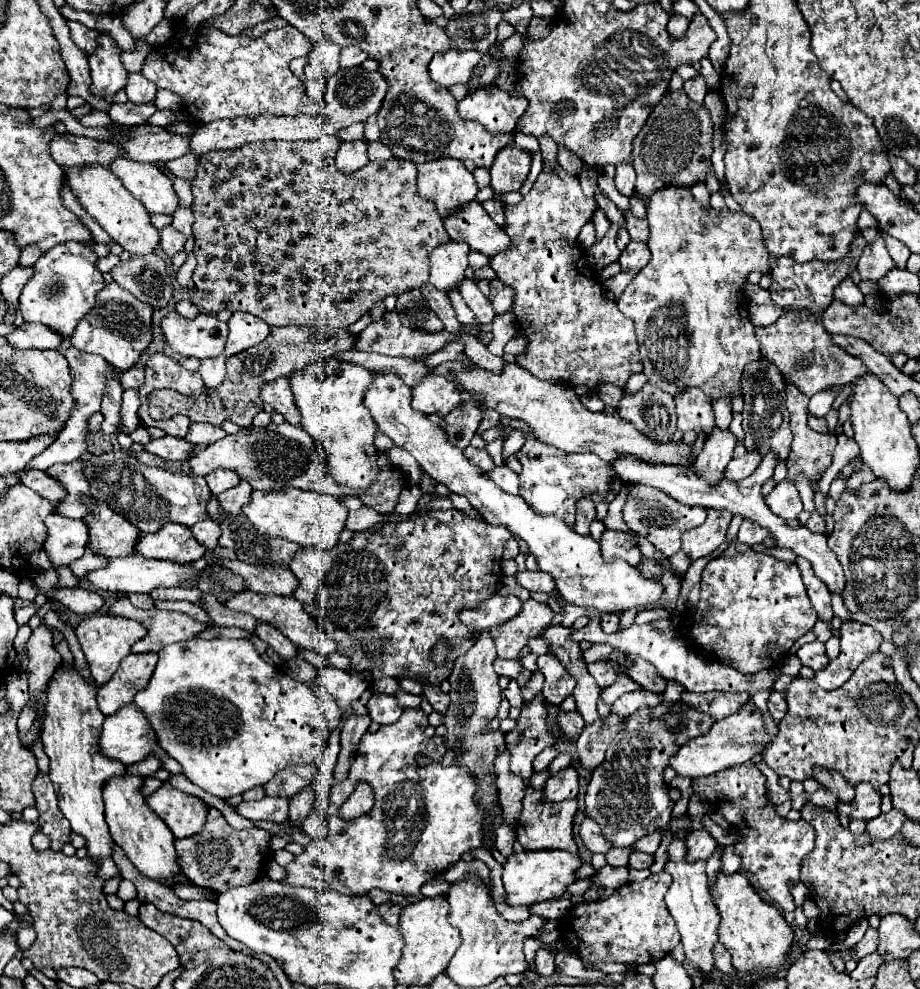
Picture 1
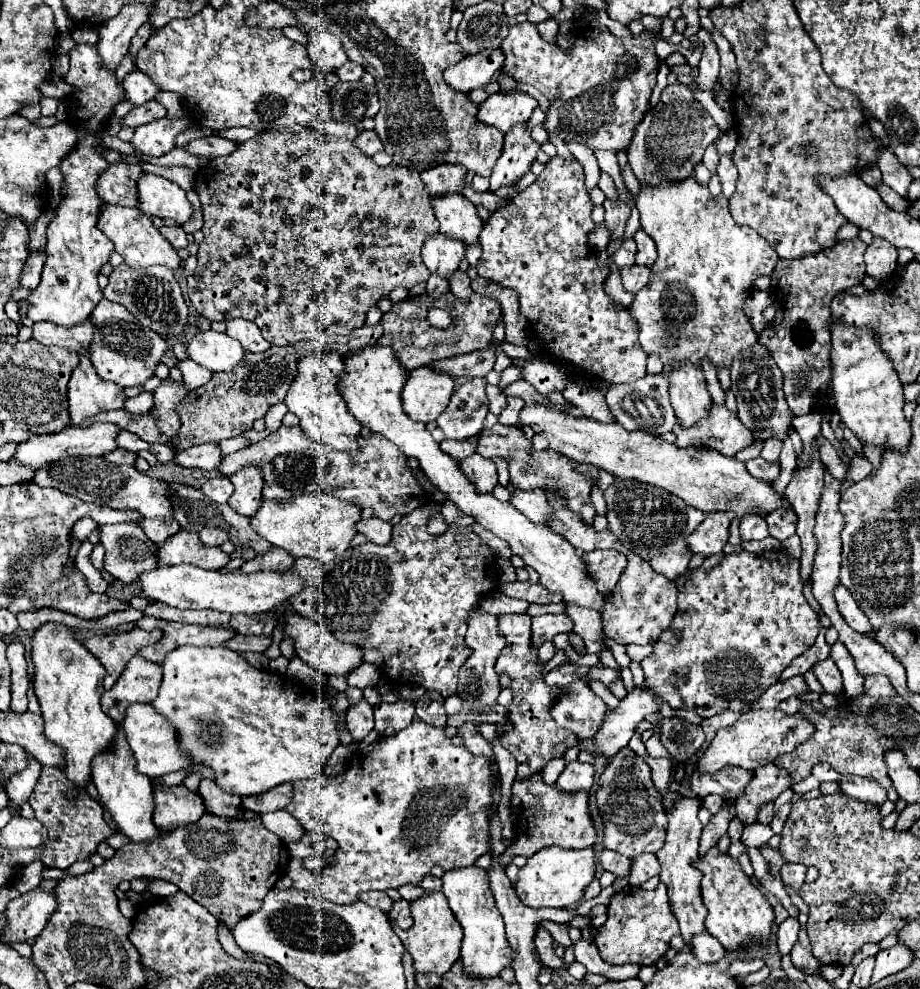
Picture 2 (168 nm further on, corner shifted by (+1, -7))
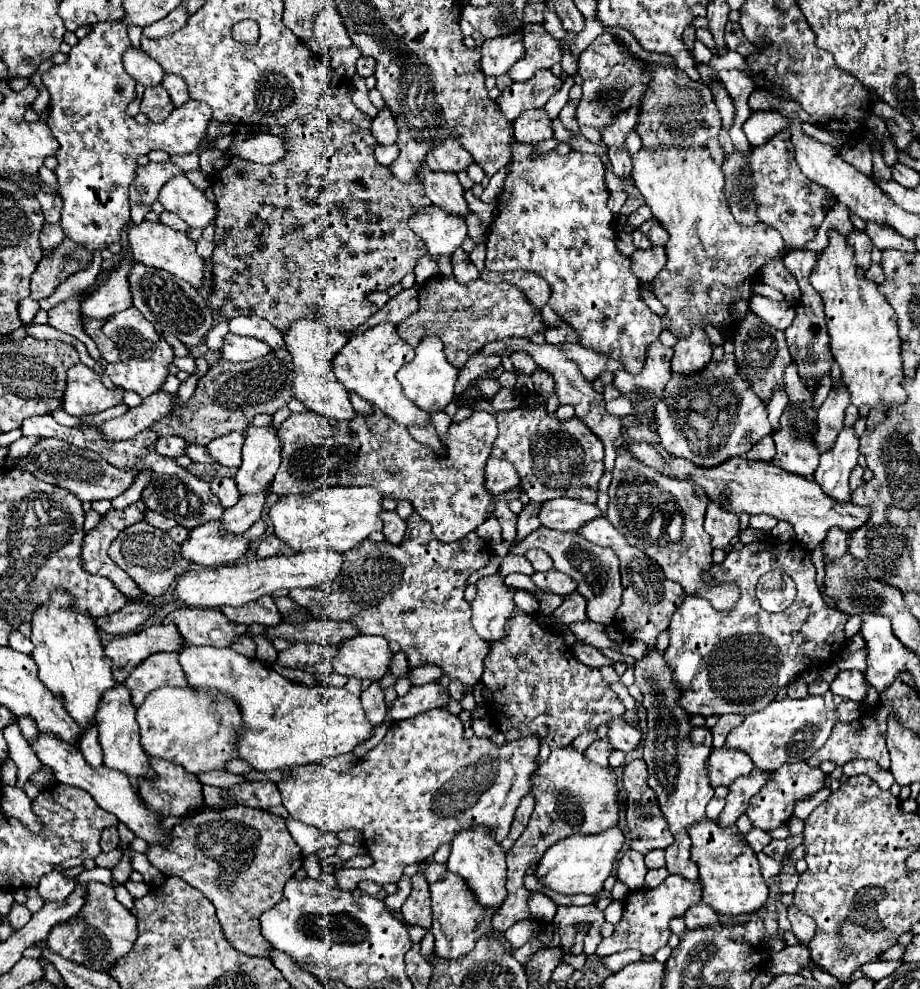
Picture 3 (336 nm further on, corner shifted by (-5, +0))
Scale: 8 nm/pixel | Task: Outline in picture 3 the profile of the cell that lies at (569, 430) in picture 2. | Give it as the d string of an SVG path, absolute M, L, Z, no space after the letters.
M647 442L631 444L629 450L645 464L667 472L671 476L677 476L677 480L693 480L695 484L703 486L709 500L721 502L725 510L729 512L747 512L747 514L769 514L777 520L785 520L793 526L795 536L799 542L803 542L809 550L813 550L817 544L821 544L831 528L839 528L845 534L851 534L853 530L861 528L865 520L869 520L869 508L857 506L851 502L837 502L829 498L821 486L815 480L809 480L805 476L797 476L791 472L785 472L783 468L777 468L769 462L753 462L747 458L731 458L721 466L715 468L701 468L691 464L683 458L669 458L663 460L655 448Z

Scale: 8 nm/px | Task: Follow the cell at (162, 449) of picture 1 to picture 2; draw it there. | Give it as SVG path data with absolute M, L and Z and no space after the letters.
M215 443L207 445L195 445L185 451L175 451L173 463L179 463L183 467L199 467L203 471L213 471L221 463L221 451Z

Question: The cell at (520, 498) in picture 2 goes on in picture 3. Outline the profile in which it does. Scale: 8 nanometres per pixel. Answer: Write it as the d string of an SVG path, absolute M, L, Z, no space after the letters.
M555 498L541 504L539 520L545 528L555 528L563 532L577 532L585 522L601 516L601 510L595 504L585 504L583 500L573 498Z

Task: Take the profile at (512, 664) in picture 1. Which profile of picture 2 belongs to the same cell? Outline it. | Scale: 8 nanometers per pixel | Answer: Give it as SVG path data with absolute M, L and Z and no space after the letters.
M527 613L521 615L499 615L499 633L507 639L505 649L501 651L495 671L499 675L501 687L509 687L513 691L513 701L509 703L509 721L513 723L513 731L501 737L501 745L517 759L517 777L529 779L539 773L553 757L563 757L563 753L577 743L577 735L565 731L555 725L549 715L551 701L561 693L557 687L547 687L543 681L543 665L535 665L537 649L531 647L531 617Z

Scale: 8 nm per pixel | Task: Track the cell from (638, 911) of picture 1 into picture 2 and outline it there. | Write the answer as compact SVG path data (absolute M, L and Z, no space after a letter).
M659 883L653 891L641 887L625 887L611 897L607 907L607 921L593 933L593 943L603 961L611 965L655 965L667 951L671 937L679 935L677 919L669 907L667 887Z

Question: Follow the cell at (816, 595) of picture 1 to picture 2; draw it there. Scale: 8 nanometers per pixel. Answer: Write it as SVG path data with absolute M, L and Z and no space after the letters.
M817 443L813 453L813 463L805 467L803 471L793 473L793 481L785 489L785 497L791 503L791 507L797 513L797 535L801 537L801 577L805 583L811 581L811 567L813 567L813 555L815 555L815 515L819 509L819 495L823 491L823 465L817 453Z

